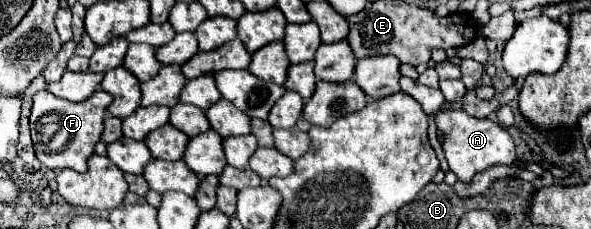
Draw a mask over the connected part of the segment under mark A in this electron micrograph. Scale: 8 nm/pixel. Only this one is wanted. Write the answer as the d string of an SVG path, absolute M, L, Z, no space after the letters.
M441 111L435 115L437 131L441 131L441 147L449 163L449 171L457 175L459 181L469 181L475 173L481 173L493 165L511 165L515 161L515 143L511 135L491 119L477 119L465 111Z

